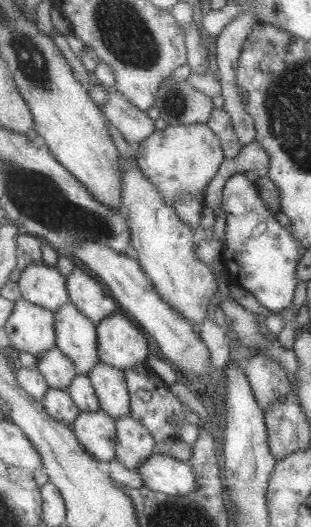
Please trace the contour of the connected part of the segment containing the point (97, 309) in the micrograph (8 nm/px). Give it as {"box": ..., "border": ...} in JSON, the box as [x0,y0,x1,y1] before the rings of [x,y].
{"box":[67,267,123,325],"border":[[[74,267],[67,276],[70,301],[74,302],[79,311],[98,325],[107,316],[121,314],[123,308],[117,299],[105,290],[104,283],[98,282],[83,270]]]}

